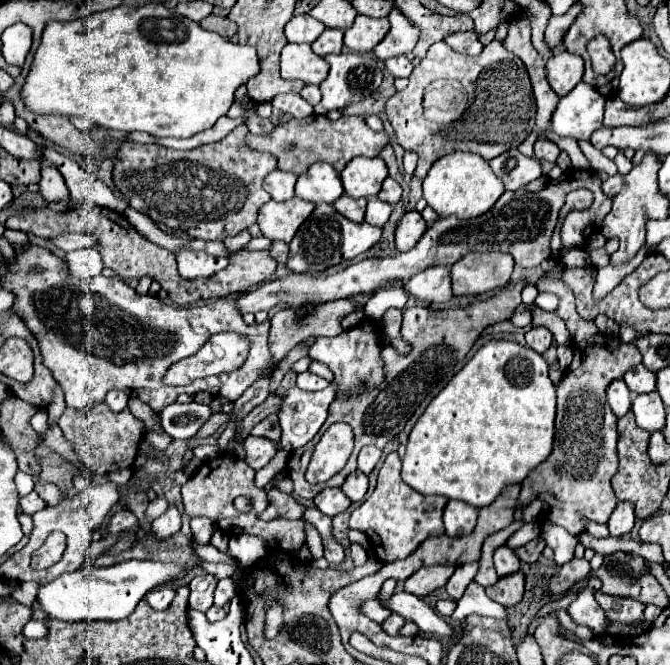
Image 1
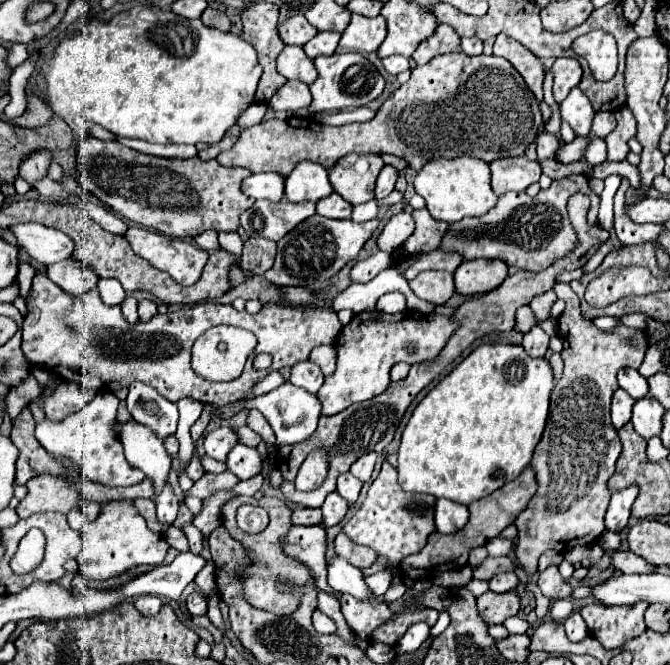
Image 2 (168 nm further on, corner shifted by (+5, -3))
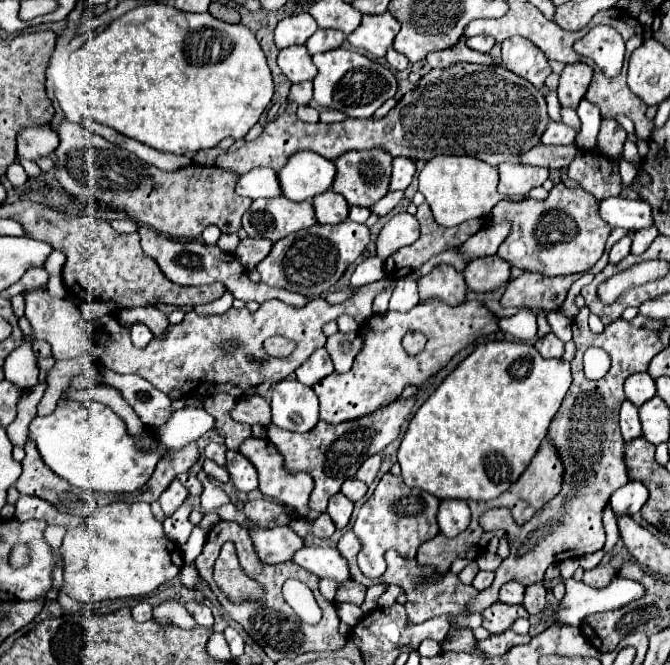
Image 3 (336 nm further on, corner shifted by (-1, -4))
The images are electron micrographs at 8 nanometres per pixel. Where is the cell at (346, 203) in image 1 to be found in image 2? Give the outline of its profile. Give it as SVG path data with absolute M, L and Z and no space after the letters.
M329 194L327 198L319 200L317 202L317 214L319 216L325 216L325 218L351 218L351 212L353 212L353 204L345 202L339 194Z

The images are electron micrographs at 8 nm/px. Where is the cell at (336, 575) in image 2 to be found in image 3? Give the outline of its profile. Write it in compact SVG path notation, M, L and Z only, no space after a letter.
M301 547L295 551L293 563L299 567L315 573L317 577L331 577L339 583L349 579L349 569L347 569L347 559L341 557L337 549L327 549L327 547Z

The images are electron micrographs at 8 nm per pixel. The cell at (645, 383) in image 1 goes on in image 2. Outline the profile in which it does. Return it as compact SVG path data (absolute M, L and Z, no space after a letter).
M623 368L623 370L619 370L617 380L619 380L619 386L621 386L633 400L639 400L639 398L647 396L647 392L649 392L647 380L645 380L635 368Z

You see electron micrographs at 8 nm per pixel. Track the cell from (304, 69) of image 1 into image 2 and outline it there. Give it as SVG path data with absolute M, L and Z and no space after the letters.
M285 46L277 58L277 72L281 72L287 80L301 80L305 84L313 84L317 80L317 70L313 60L307 58L301 46Z

